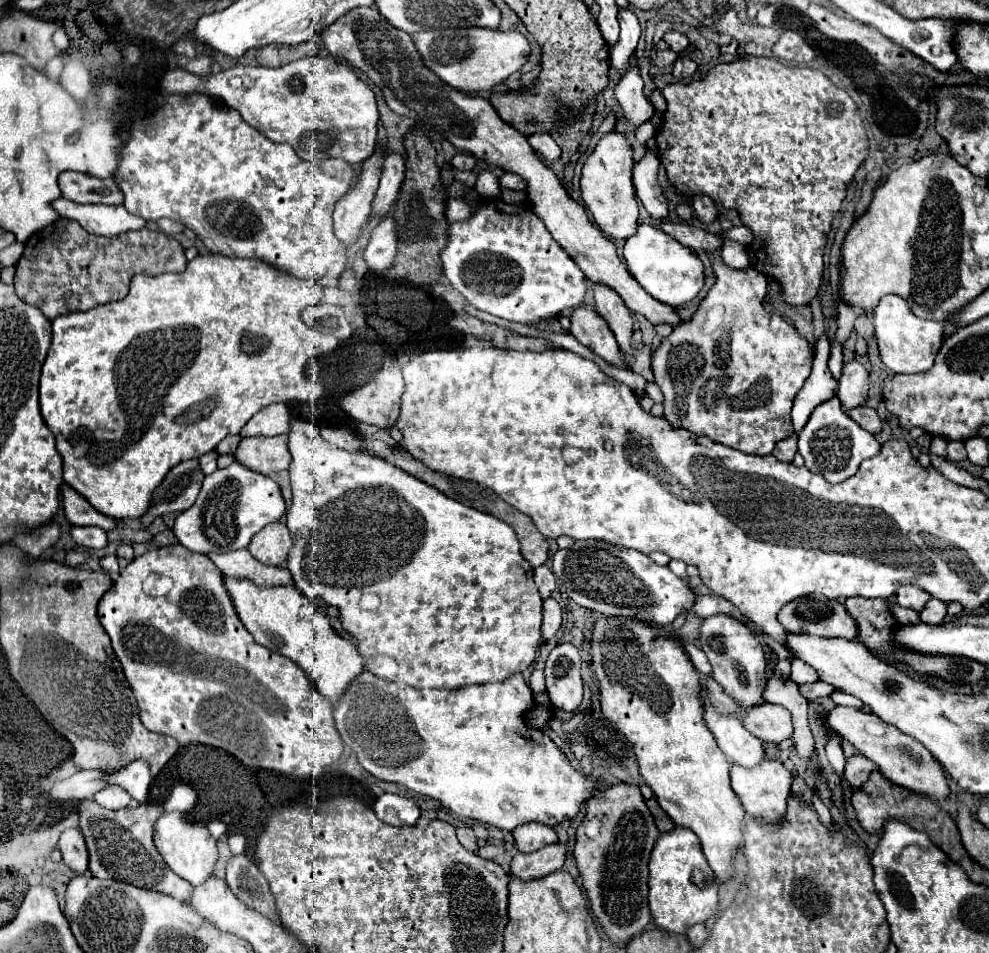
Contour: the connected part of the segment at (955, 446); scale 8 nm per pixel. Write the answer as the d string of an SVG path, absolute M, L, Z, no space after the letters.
M950 441L948 443L948 459L952 463L962 463L966 459L966 449L962 441Z

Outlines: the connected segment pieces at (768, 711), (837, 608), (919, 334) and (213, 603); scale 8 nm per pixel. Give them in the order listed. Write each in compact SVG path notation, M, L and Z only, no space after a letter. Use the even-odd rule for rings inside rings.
M760 703L756 707L748 707L740 723L764 743L782 743L792 735L790 713L774 703Z
M826 597L794 599L780 609L778 621L792 633L842 639L854 639L858 635L856 621L848 611L838 601L828 601Z
M884 295L876 305L874 313L874 335L878 339L878 349L884 365L894 373L918 373L928 371L934 363L934 357L942 345L944 325L936 321L920 321L904 303L904 299L896 295Z
M176 543L146 551L136 557L138 571L134 571L134 561L130 561L98 605L100 623L110 635L114 653L124 667L144 727L154 733L170 735L180 745L204 743L224 749L246 767L274 771L286 777L318 777L328 765L336 763L344 751L344 743L334 727L332 703L312 687L312 679L308 679L302 667L252 639L234 611L224 581L220 579L220 569L206 555L192 555L192 551L178 549L186 547ZM150 571L162 571L162 575L172 579L174 585L166 597L144 593L142 581Z

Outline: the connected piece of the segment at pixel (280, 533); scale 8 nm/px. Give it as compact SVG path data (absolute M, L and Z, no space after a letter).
M278 521L262 531L258 531L250 541L250 553L262 563L262 565L282 565L288 557L288 551L292 547L292 537L286 527L286 523Z

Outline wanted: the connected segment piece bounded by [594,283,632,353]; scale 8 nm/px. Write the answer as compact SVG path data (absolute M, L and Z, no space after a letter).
M596 283L594 285L594 309L596 313L608 323L612 333L616 335L616 341L620 343L620 349L628 353L630 339L632 339L632 313L622 301L622 297L610 289L608 285Z

